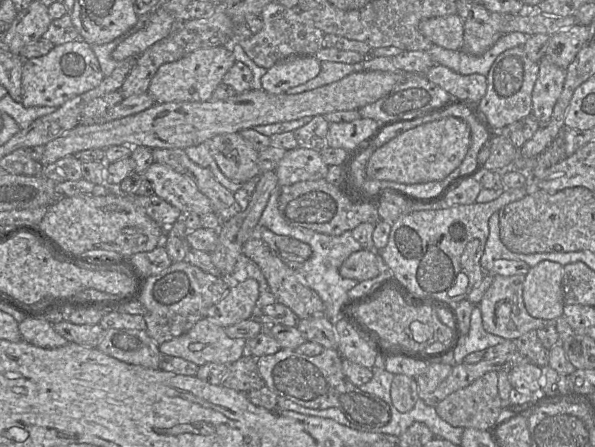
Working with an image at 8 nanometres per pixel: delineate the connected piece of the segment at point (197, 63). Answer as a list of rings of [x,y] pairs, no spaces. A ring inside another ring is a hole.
[[[225,46],[197,49],[180,60],[163,64],[152,78],[147,93],[152,96],[155,104],[209,101],[235,62],[233,52]]]

